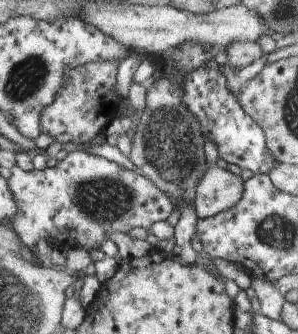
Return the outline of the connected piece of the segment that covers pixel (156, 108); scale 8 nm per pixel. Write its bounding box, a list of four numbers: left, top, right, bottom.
[128,42,216,212]

